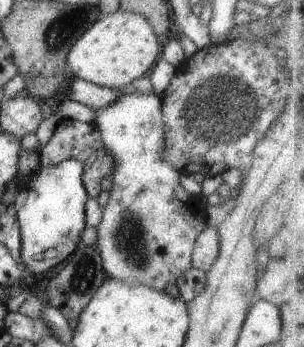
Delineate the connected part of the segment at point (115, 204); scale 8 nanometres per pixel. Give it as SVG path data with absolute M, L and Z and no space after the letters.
M150 92L148 95L127 93L119 94L116 101L112 101L112 103L104 105L104 107L100 107L100 109L94 110L94 125L98 130L100 141L102 141L102 145L104 145L104 151L106 151L106 153L110 155L110 159L112 159L112 173L110 173L109 179L111 182L109 198L106 205L101 208L102 215L100 221L98 221L98 224L95 226L97 235L96 244L100 252L103 269L108 278L136 281L136 283L142 283L142 285L152 287L152 289L156 289L156 291L164 291L166 285L174 285L178 276L191 267L191 253L194 240L200 231L204 229L207 217L206 209L200 204L201 196L188 194L188 192L182 188L178 180L178 176L181 173L178 173L170 163L166 163L166 161L162 159L162 155L164 155L164 137L162 137L162 135L164 135L164 127L166 127L166 125L164 125L164 121L162 121L160 107L160 98L153 92Z

